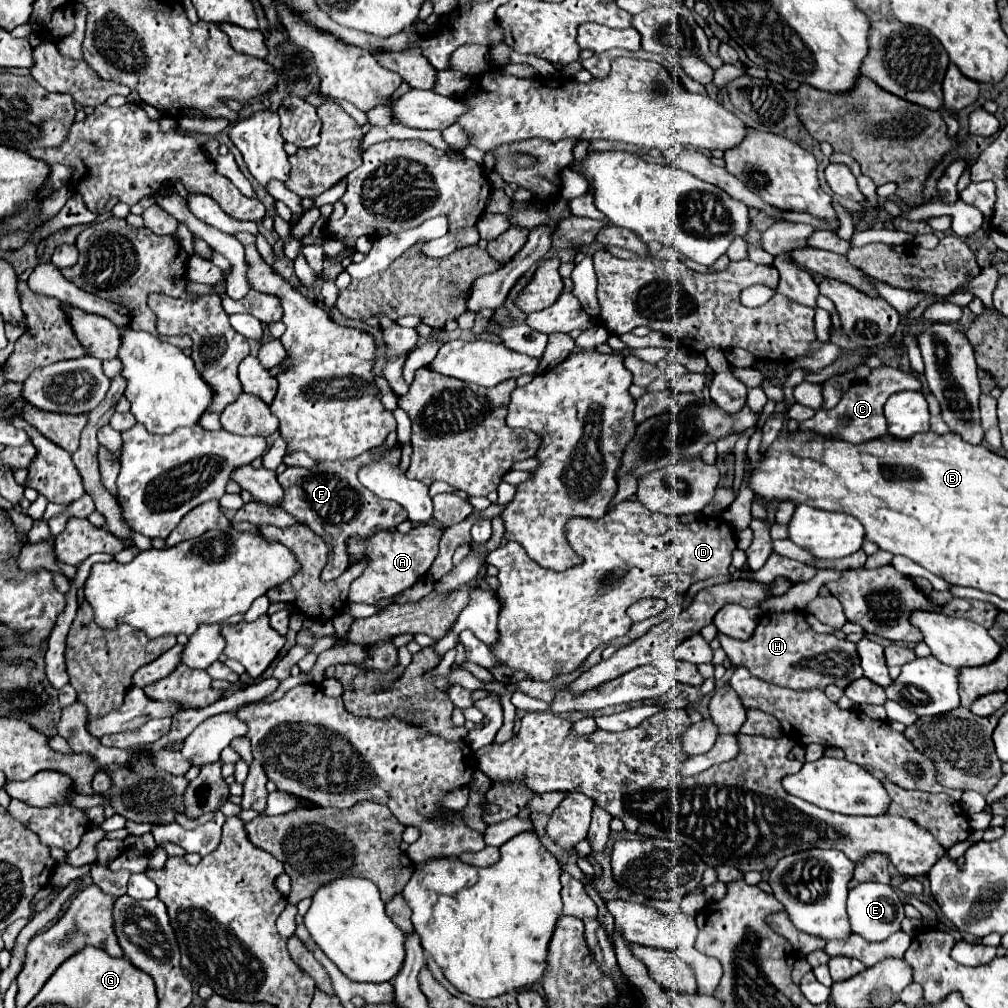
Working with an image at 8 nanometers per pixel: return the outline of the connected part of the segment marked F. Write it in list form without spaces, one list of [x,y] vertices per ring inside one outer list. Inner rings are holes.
[[[395,446],[383,454],[371,454],[365,452],[353,460],[345,462],[323,462],[317,468],[317,474],[307,468],[287,468],[283,474],[279,474],[279,484],[285,488],[285,498],[281,502],[283,510],[287,510],[293,518],[299,520],[299,524],[309,526],[313,532],[321,534],[321,538],[331,546],[327,566],[323,568],[321,580],[331,582],[343,574],[343,570],[349,566],[349,554],[347,554],[347,540],[353,536],[369,536],[379,530],[389,530],[407,520],[407,512],[391,500],[375,498],[371,490],[367,490],[359,478],[357,472],[367,466],[367,462],[387,462],[397,464],[401,460],[401,448]]]

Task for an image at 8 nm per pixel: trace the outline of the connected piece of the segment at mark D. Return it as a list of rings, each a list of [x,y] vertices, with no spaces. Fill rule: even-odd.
[[[627,500],[609,510],[603,518],[569,518],[565,526],[565,538],[573,546],[575,554],[583,558],[581,564],[571,566],[563,572],[547,570],[533,562],[523,546],[517,542],[507,542],[493,550],[487,560],[499,562],[499,622],[497,632],[499,638],[491,644],[491,652],[499,660],[499,664],[509,670],[523,672],[531,680],[553,680],[559,676],[557,666],[565,670],[575,670],[597,646],[607,644],[609,640],[623,636],[631,628],[631,620],[623,610],[623,602],[615,602],[615,610],[611,610],[611,602],[603,602],[603,598],[661,598],[667,600],[685,594],[687,588],[699,580],[711,576],[727,576],[727,568],[731,564],[731,552],[735,550],[735,532],[721,518],[695,520],[691,524],[681,524],[669,516],[649,512],[637,500]]]

